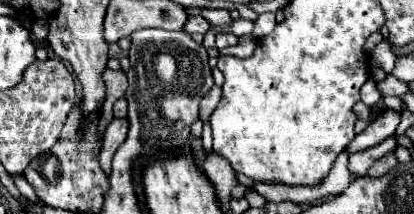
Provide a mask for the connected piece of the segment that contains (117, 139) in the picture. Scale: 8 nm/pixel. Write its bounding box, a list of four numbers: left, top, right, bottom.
[100,118,128,174]

